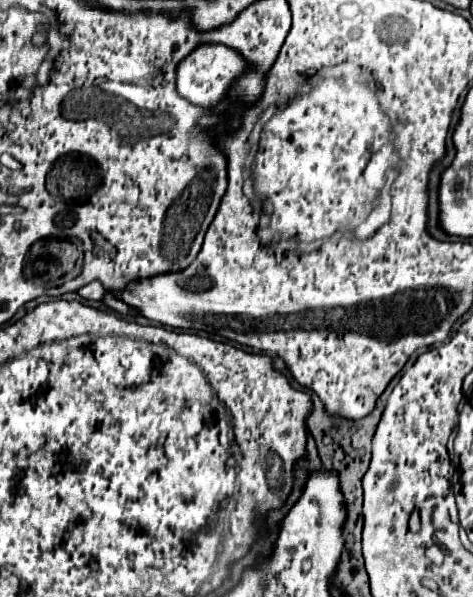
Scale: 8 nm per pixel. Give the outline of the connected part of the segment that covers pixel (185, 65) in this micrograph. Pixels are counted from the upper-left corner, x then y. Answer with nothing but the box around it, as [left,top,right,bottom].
[177,45,245,107]

